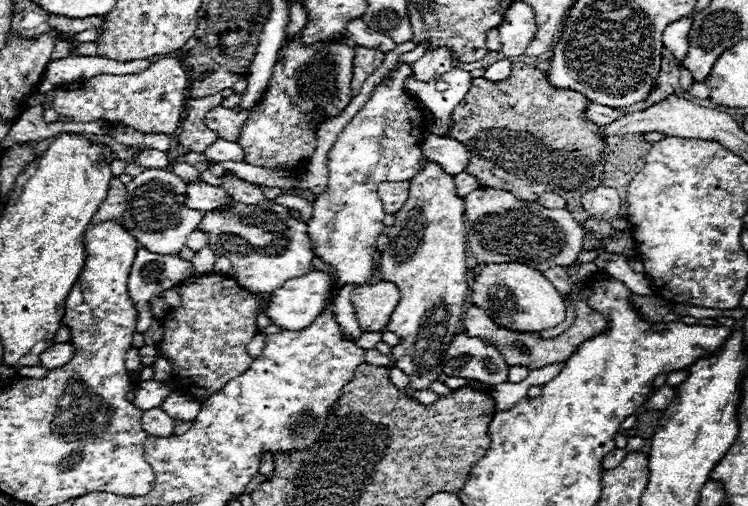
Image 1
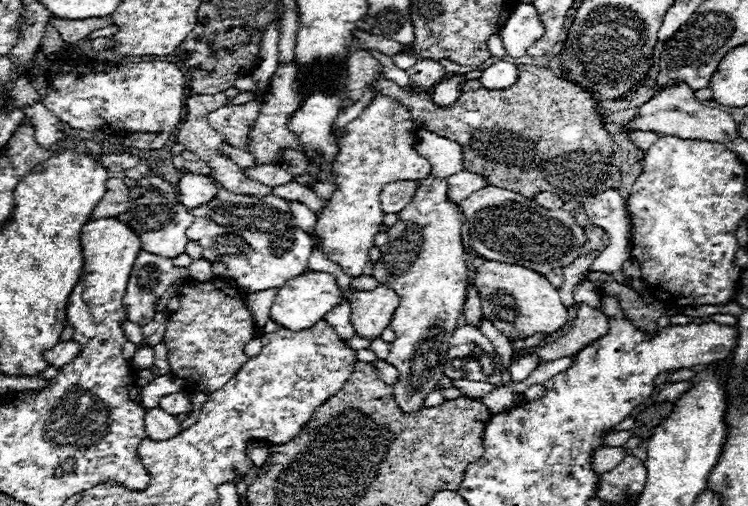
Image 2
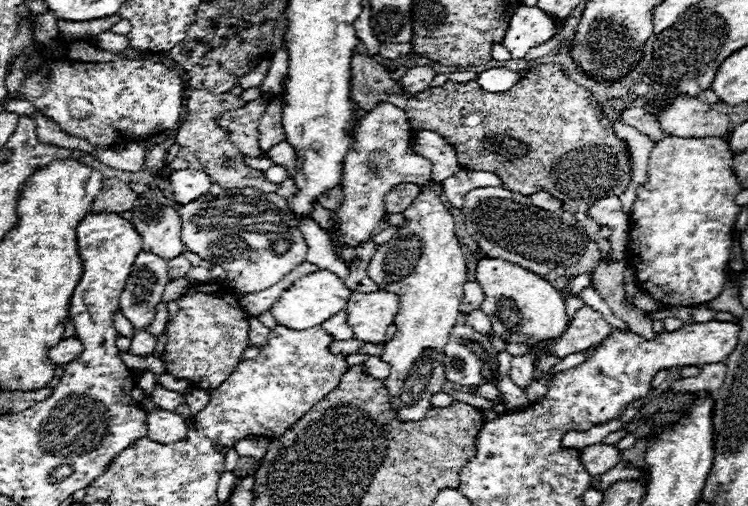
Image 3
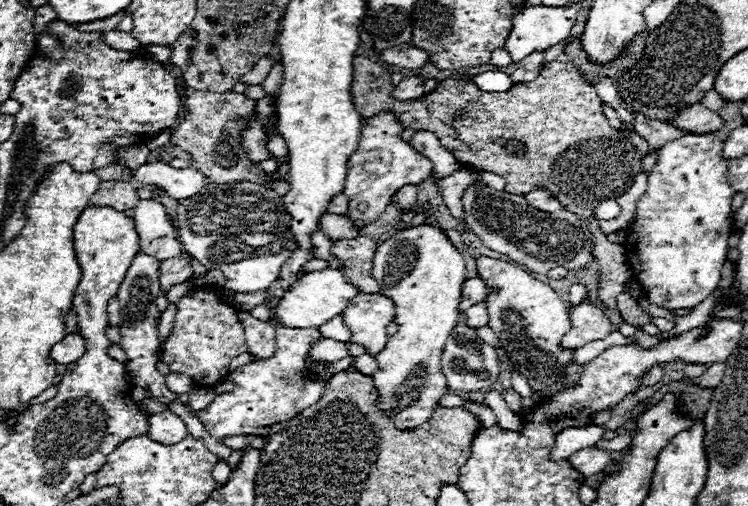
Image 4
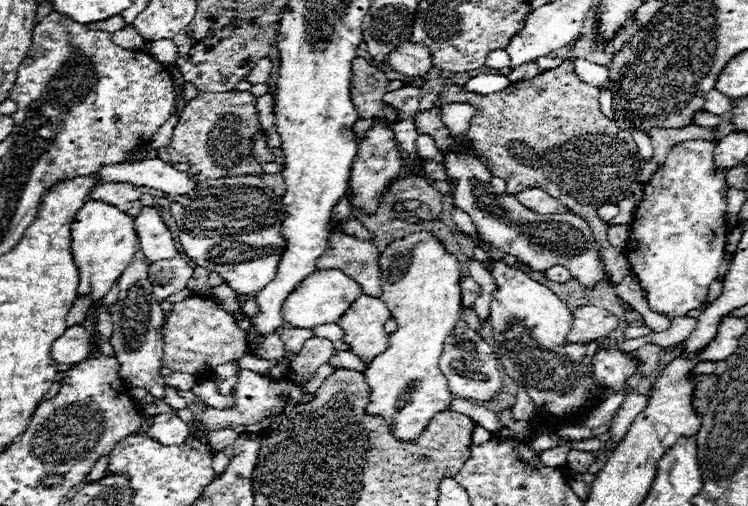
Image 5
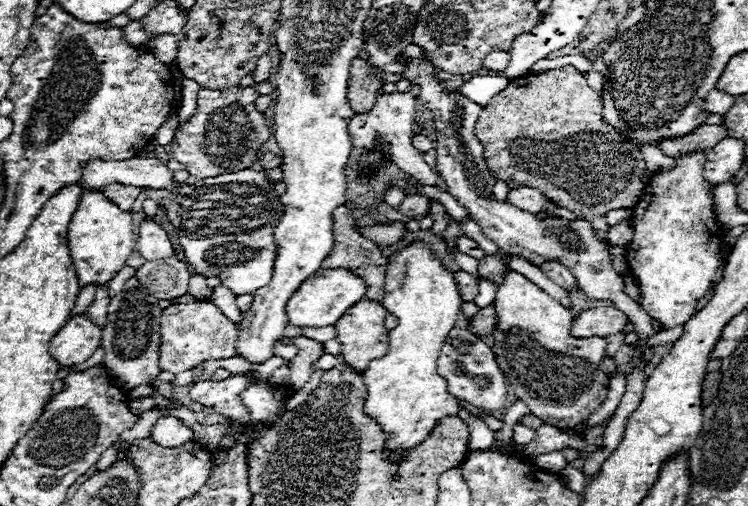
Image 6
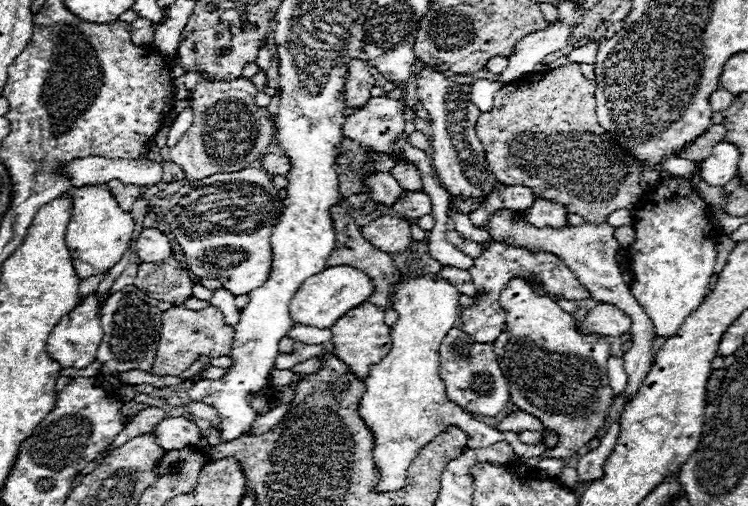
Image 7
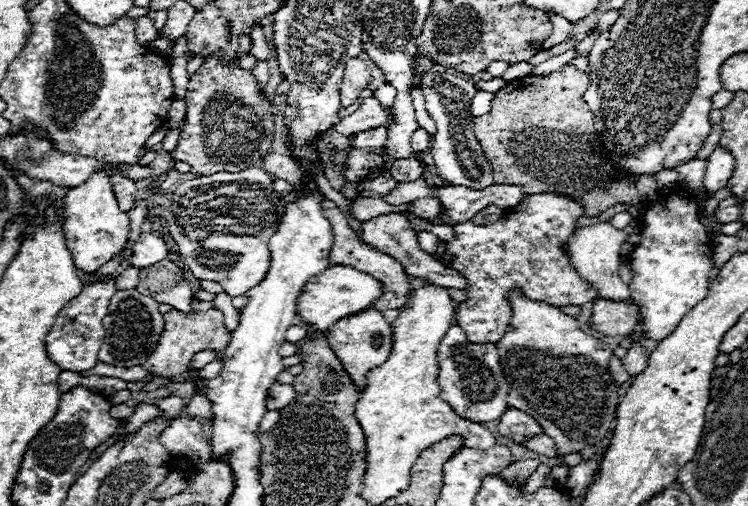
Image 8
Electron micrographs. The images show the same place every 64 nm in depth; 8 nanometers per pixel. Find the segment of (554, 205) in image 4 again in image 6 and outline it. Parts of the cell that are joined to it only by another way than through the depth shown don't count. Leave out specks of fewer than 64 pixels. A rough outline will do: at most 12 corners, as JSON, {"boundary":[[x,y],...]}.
{"boundary":[[536,188],[510,190],[512,200],[526,212],[554,212],[560,218],[574,220],[568,208],[554,206]]}

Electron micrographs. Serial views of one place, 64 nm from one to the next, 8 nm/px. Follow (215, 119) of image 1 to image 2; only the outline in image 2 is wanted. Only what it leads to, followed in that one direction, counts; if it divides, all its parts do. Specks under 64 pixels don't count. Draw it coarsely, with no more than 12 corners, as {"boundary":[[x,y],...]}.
{"boundary":[[260,100],[208,114],[228,144],[246,148]]}

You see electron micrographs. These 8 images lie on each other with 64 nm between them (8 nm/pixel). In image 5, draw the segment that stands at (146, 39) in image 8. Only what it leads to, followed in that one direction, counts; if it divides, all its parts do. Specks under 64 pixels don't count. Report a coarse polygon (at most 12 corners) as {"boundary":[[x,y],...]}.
{"boundary":[[132,26],[112,34],[112,42],[136,50],[144,40]]}

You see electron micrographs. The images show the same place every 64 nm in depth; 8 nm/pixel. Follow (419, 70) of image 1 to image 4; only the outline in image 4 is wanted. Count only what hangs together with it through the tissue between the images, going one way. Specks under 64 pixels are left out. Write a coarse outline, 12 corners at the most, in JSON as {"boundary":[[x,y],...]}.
{"boundary":[[406,76],[392,92],[398,100],[424,96],[424,78]]}

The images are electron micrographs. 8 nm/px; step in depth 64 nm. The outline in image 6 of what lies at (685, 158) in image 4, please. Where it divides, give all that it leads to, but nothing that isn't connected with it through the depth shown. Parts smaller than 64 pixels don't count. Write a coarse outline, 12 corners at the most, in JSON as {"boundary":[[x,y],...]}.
{"boundary":[[704,150],[652,176],[626,260],[666,330],[692,318],[724,236]]}

